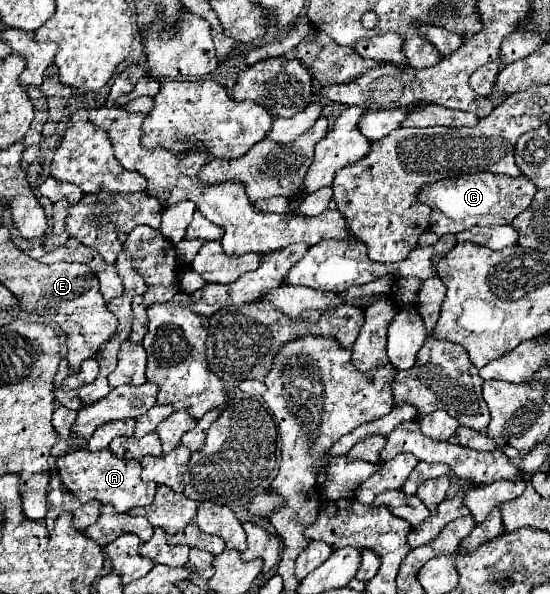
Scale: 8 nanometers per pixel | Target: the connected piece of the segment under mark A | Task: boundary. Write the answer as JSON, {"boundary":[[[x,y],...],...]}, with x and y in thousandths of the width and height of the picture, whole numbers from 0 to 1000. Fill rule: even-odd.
{"boundary":[[[144,756],[133,763],[122,763],[104,773],[104,790],[111,800],[111,813],[133,827],[133,833],[147,843],[158,847],[165,840],[191,847],[202,847],[213,864],[231,864],[242,854],[260,854],[271,850],[282,837],[285,813],[271,813],[256,806],[256,783],[245,773],[227,773],[213,769],[205,759],[187,756],[187,759],[162,759],[162,756]]]}

